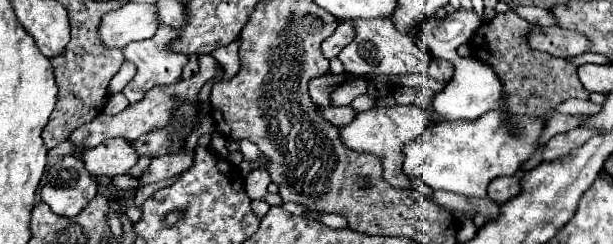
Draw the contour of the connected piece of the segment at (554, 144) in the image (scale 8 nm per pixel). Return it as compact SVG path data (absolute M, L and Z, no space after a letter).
M577 127L577 129L571 129L567 133L559 133L555 137L549 139L549 143L543 147L543 153L541 153L541 161L557 161L561 157L565 157L571 149L583 145L589 137L593 135L591 129L585 129L585 127Z

